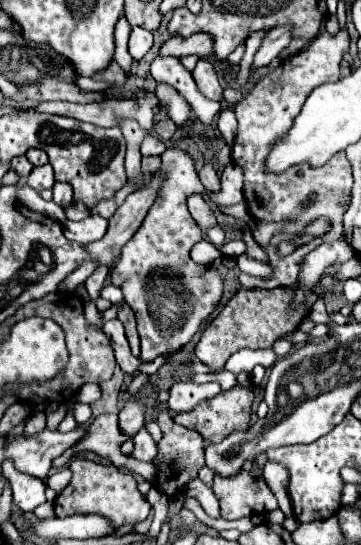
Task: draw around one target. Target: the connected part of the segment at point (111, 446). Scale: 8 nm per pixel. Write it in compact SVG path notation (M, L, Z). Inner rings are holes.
M101 414L91 426L85 428L85 436L73 444L67 452L63 452L53 466L65 466L77 452L95 452L101 458L107 458L113 462L115 468L141 474L145 480L149 480L151 474L155 474L155 468L151 462L139 462L131 456L123 456L119 452L119 444L125 442L125 438L119 434L117 428L117 414Z

